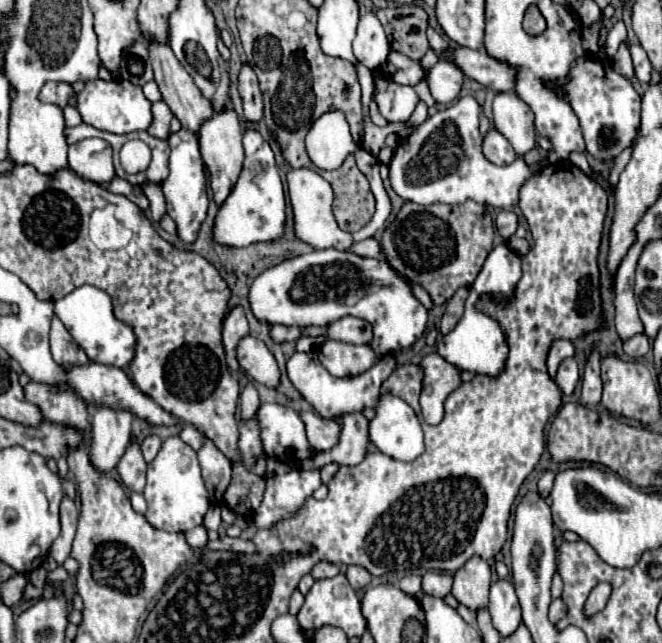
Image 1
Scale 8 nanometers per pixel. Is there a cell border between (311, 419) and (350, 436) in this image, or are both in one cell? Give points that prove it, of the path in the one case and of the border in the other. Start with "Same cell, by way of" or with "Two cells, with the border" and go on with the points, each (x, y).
Two cells, with the border (316, 452), (329, 452), (331, 449), (333, 449), (333, 447), (337, 446), (337, 443), (340, 441), (340, 434), (342, 431), (341, 423)

